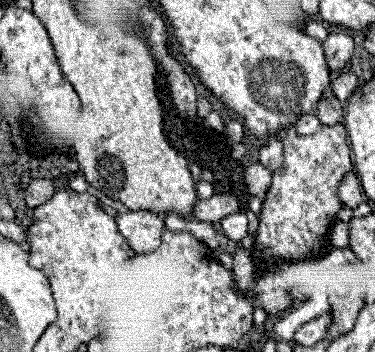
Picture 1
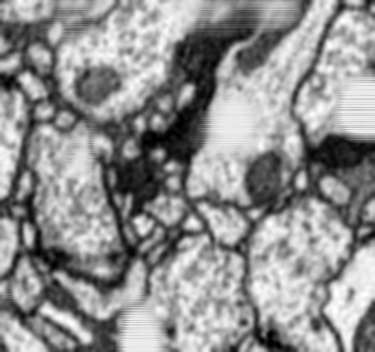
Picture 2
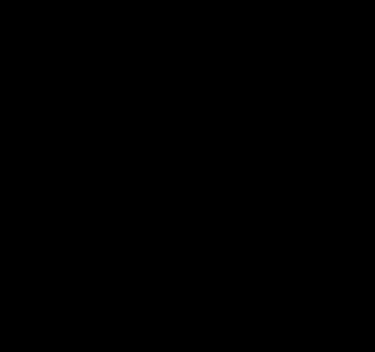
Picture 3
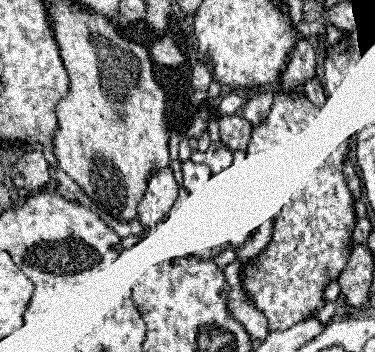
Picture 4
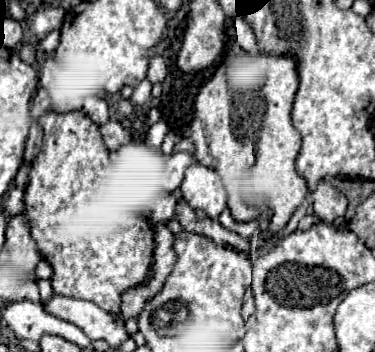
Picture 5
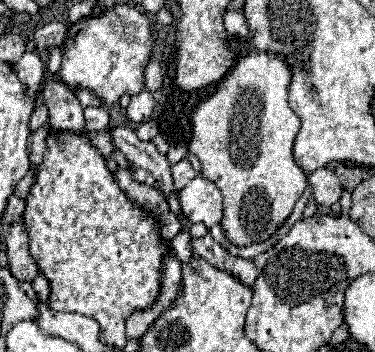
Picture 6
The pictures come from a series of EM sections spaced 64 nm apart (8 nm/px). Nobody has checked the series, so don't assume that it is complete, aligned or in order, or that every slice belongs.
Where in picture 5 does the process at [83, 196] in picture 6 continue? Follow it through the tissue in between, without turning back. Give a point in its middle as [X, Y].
[98, 248]

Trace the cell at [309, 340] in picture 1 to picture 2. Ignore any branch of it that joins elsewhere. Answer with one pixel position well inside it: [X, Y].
[55, 338]

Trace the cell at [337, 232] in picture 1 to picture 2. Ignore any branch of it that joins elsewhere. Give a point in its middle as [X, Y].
[28, 232]

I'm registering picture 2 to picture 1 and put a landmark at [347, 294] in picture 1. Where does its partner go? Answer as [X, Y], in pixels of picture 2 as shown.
[27, 294]

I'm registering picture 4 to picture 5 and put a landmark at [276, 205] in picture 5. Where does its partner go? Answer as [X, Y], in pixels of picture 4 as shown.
[89, 179]

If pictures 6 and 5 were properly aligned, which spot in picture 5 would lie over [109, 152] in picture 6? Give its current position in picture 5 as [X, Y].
[109, 137]

